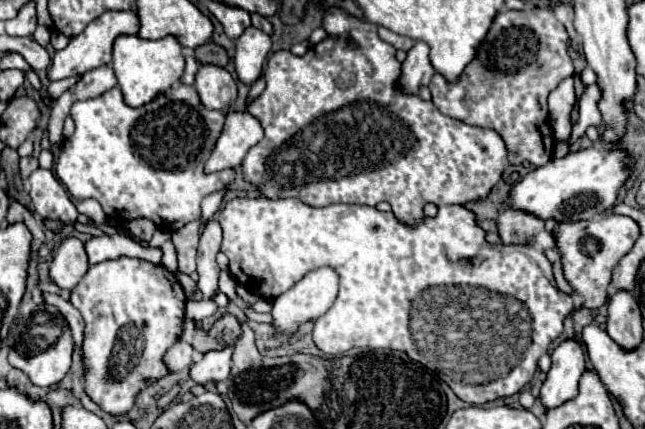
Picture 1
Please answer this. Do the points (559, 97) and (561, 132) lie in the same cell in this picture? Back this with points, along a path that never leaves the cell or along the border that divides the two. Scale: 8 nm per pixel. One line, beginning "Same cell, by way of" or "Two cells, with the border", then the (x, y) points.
Same cell, by way of (561, 115)

